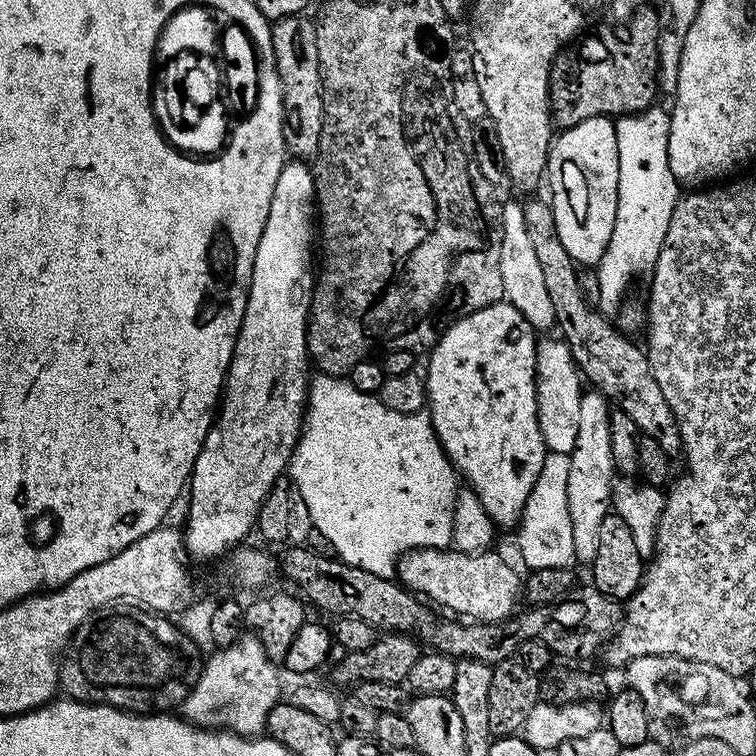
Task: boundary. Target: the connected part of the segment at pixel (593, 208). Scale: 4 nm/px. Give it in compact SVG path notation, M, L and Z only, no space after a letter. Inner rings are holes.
M595 116L573 128L563 129L548 149L546 180L552 183L552 209L550 215L556 223L556 233L570 258L580 266L599 265L602 254L614 230L616 203L618 202L618 138L616 125L609 117Z

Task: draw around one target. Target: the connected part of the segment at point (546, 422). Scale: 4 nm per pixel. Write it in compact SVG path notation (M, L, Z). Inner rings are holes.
M544 338L544 340L535 345L536 350L536 413L538 414L538 422L540 423L540 429L544 435L544 446L548 452L557 452L558 454L568 454L574 450L574 442L578 442L578 413L582 407L582 398L584 397L584 392L582 387L580 388L580 380L582 381L582 372L578 367L573 349L569 347L563 339L557 338L557 340L548 340L552 338Z

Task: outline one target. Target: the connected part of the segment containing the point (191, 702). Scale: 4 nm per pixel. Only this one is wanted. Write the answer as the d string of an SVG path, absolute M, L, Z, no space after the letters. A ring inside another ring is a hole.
M244 634L239 640L225 648L216 648L213 656L203 661L200 677L185 695L184 701L178 706L178 712L190 724L197 724L199 728L213 730L227 730L238 736L256 738L268 727L268 715L276 704L281 703L280 672L281 669L262 650L262 642L258 637Z

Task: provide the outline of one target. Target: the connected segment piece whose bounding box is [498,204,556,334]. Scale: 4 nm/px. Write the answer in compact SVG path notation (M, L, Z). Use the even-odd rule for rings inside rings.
M520 204L503 205L502 231L500 233L500 251L498 267L500 281L504 287L504 300L512 304L526 318L526 322L540 334L548 334L556 328L554 305L550 303L550 293L546 290L546 278L542 278L542 265L530 240L528 227L524 221L526 209Z

